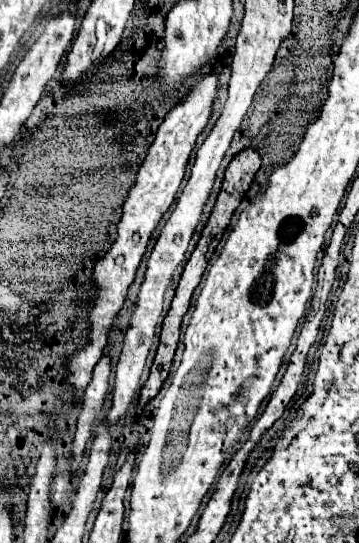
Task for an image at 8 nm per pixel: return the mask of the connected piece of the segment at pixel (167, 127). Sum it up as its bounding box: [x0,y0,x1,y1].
[68,73,218,399]

